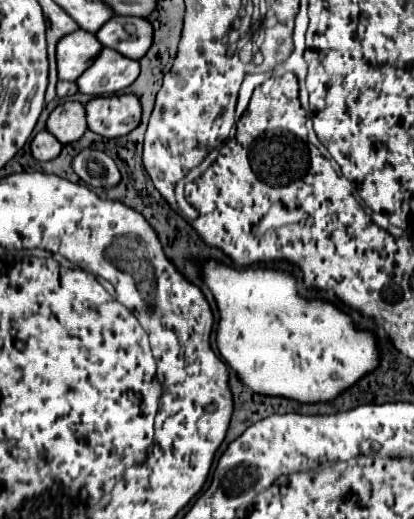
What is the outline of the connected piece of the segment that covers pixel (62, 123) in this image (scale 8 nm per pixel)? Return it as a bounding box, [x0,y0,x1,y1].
[47,101,87,145]

